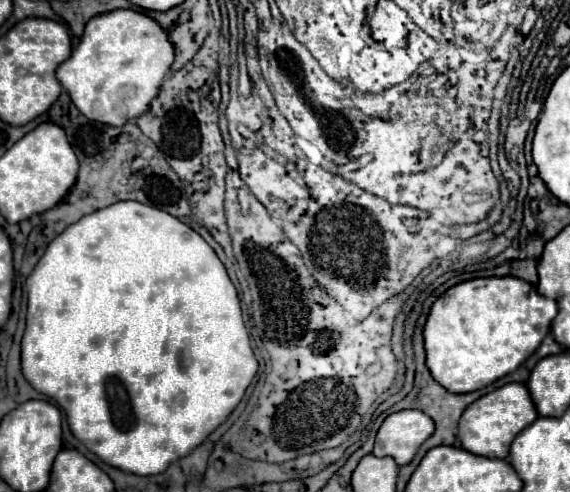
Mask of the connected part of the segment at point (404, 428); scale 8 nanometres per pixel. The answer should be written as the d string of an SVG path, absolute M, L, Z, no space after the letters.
M407 409L391 413L377 431L373 455L389 455L399 467L407 465L419 451L421 443L433 435L433 431L435 423L431 423L431 417L423 411Z

